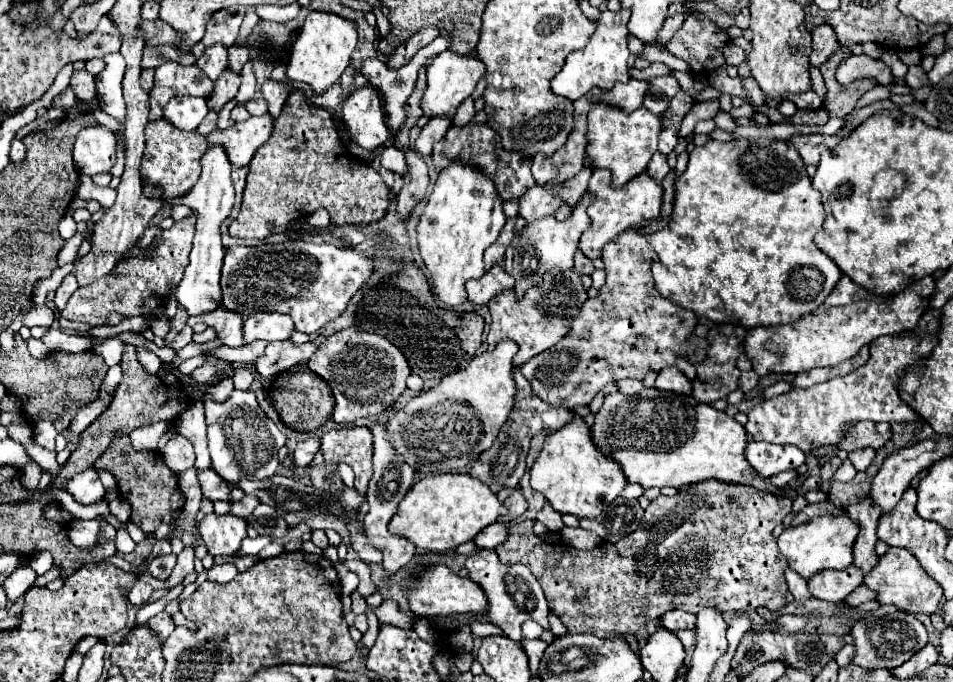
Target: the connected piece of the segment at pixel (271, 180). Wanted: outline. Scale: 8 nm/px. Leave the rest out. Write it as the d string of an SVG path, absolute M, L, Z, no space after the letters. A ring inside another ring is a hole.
M291 92L283 104L279 118L275 118L273 122L273 132L269 140L257 148L253 160L249 162L249 174L247 174L247 186L243 194L241 212L231 222L229 234L239 240L263 240L269 234L285 232L291 220L313 214L317 208L325 208L331 216L331 224L335 226L343 226L343 224L365 226L385 216L385 210L391 200L389 194L391 190L383 184L377 170L369 168L365 162L355 160L347 154L347 150L339 142L331 114L327 110L315 108L303 92ZM269 220L275 222L273 228L269 228Z

